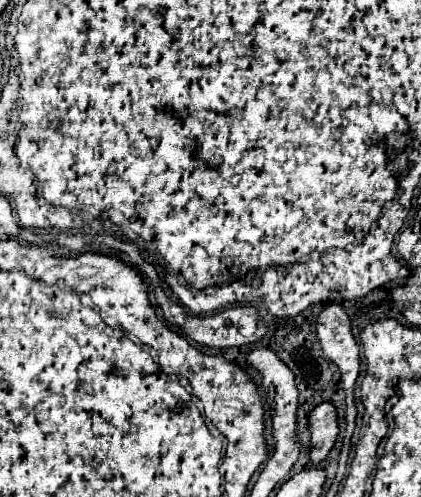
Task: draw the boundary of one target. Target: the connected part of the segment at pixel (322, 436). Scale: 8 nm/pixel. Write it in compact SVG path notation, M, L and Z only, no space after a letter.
M332 401L320 403L312 409L310 435L312 435L310 459L314 465L318 465L332 451L336 437L338 437L338 415L336 415L336 407Z

